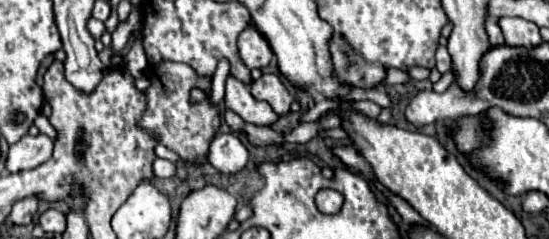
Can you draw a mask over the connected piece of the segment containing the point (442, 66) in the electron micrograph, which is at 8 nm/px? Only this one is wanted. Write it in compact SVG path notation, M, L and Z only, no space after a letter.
M440 45L436 51L436 69L440 73L446 73L451 69L451 58L446 46Z

